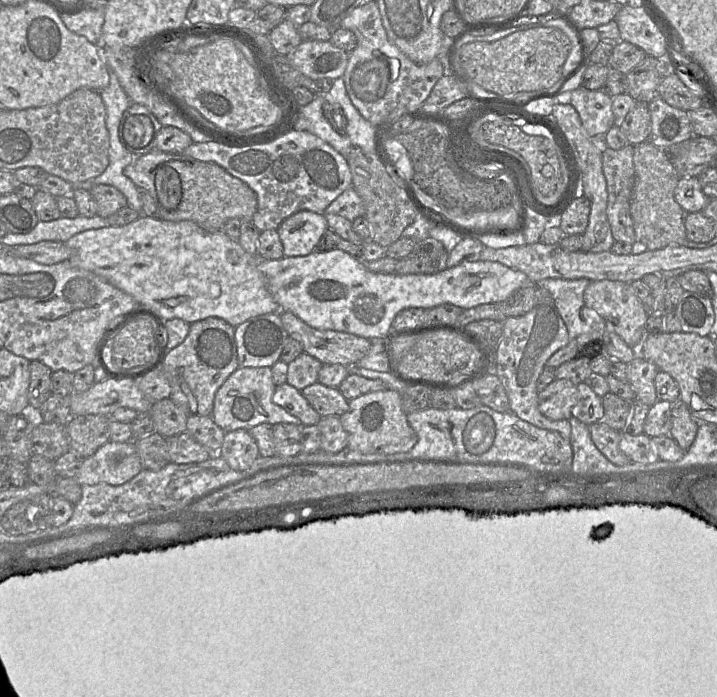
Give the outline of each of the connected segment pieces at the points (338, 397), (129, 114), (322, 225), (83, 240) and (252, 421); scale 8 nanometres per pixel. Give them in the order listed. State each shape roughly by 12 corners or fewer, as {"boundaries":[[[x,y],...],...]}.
{"boundaries":[[[318,381],[301,393],[321,417],[340,417],[349,401]],[[131,103],[119,139],[131,153],[155,149],[161,123],[145,106]],[[299,211],[278,228],[285,257],[307,256],[328,229],[323,213]],[[140,217],[80,232],[71,265],[166,321],[280,312],[224,231]],[[239,366],[218,389],[224,431],[300,424],[273,402],[270,367]]]}

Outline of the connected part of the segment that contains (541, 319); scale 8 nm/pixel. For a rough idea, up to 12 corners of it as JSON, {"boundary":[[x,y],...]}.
{"boundary":[[553,297],[506,317],[489,369],[510,411],[570,440],[538,409],[537,379],[570,341]]}

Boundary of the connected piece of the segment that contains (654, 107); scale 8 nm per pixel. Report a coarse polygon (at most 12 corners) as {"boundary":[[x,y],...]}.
{"boundary":[[660,96],[648,106],[649,141],[668,149],[694,136],[687,111]]}

